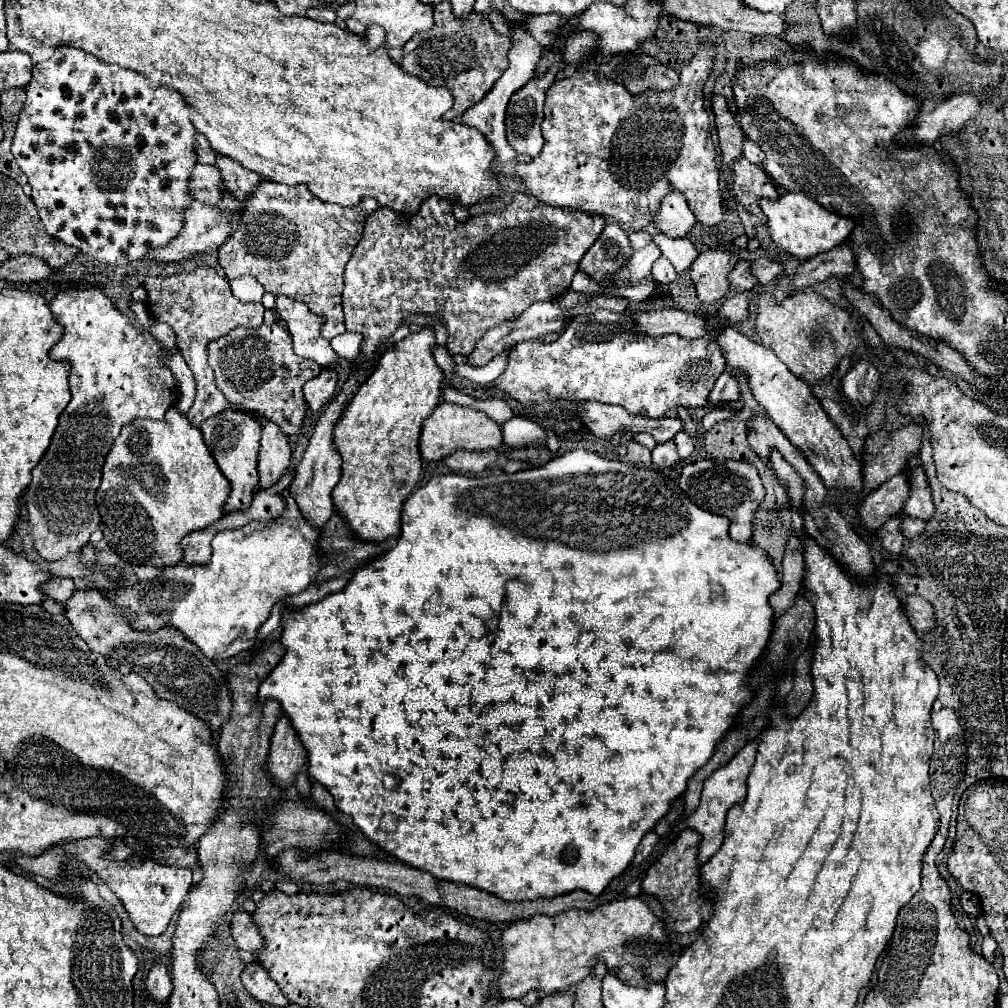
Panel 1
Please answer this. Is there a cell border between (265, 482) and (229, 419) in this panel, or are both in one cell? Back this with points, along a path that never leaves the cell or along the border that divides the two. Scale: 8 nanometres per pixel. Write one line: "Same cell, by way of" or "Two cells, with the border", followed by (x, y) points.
Two cells, with the border (254, 414), (254, 416), (259, 420), (259, 423), (262, 425), (261, 449), (259, 449), (258, 456), (258, 474), (260, 477), (259, 489)

